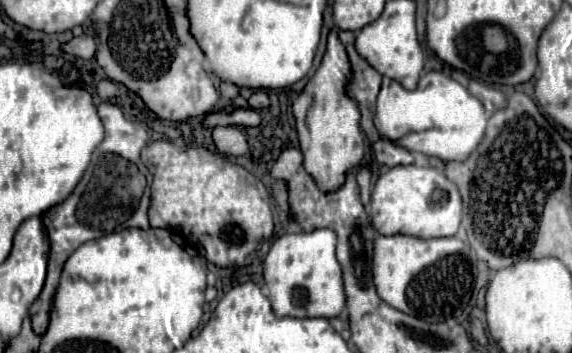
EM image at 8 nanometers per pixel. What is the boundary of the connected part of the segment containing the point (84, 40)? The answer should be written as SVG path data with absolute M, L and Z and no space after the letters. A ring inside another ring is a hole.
M83 34L83 36L79 36L79 38L73 38L71 42L67 42L67 44L63 46L63 50L71 52L71 54L75 54L75 56L79 56L79 58L89 60L89 58L95 56L95 50L97 50L95 36Z

